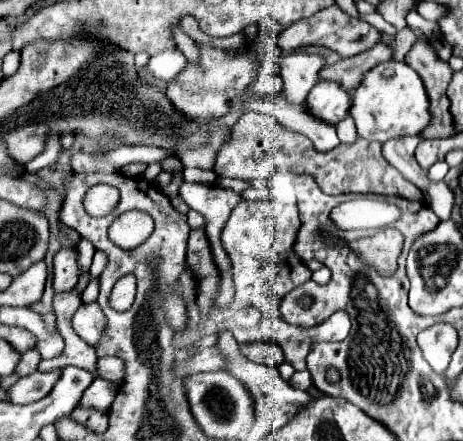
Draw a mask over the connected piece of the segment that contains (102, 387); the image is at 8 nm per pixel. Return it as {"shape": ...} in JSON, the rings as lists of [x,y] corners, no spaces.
{"shape":[[[95,378],[93,384],[85,390],[79,406],[83,408],[93,408],[93,410],[101,410],[101,412],[107,412],[111,402],[115,400],[115,394],[117,394],[117,386],[103,380],[103,378]]]}

